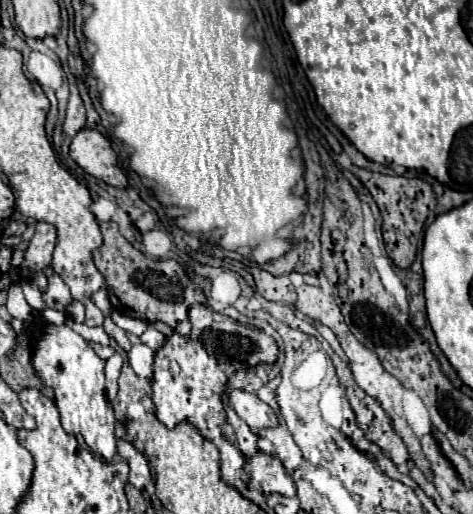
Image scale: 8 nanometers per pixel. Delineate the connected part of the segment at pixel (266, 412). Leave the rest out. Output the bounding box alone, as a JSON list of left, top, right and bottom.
[228,389,278,431]

